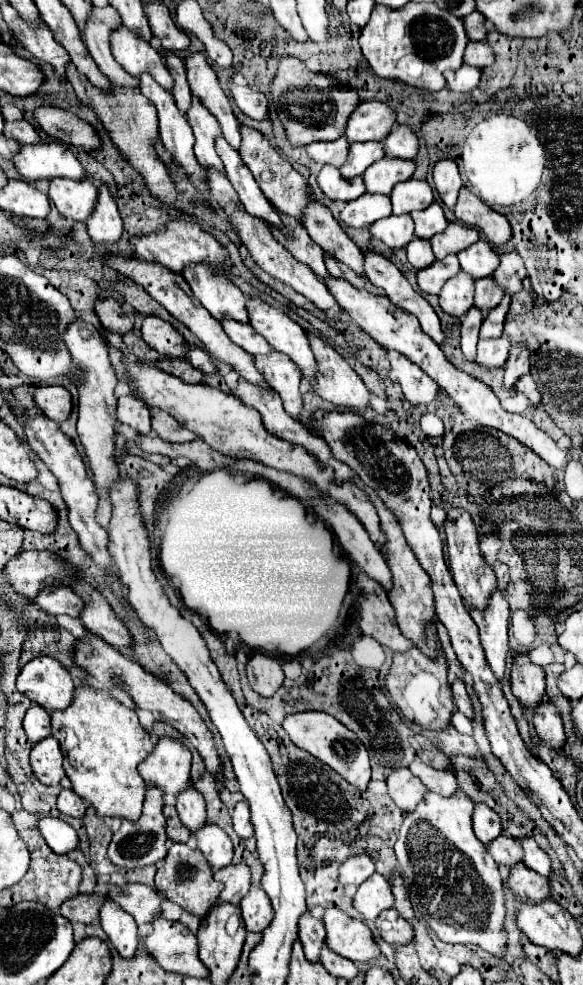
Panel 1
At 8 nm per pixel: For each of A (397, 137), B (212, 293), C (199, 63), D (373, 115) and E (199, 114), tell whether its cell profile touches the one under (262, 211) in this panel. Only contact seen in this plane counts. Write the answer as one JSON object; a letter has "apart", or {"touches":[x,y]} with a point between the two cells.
{"A":"apart","B":"apart","C":{"touches":[229,143]},"D":"apart","E":{"touches":[218,154]}}

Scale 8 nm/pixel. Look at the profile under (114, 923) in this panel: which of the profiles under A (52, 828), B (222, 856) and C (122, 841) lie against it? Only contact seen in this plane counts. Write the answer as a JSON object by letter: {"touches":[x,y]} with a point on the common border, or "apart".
{"A":"apart","B":"apart","C":"apart"}

